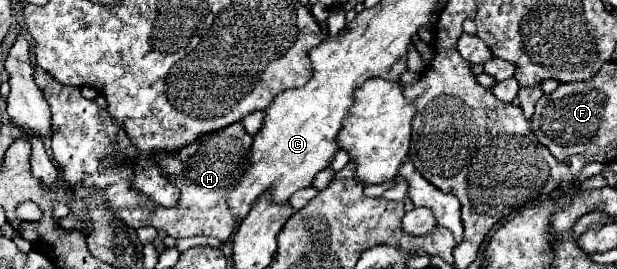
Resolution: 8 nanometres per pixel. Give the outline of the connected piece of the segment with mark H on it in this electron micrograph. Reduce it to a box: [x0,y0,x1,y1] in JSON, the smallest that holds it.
[34,67,252,241]

